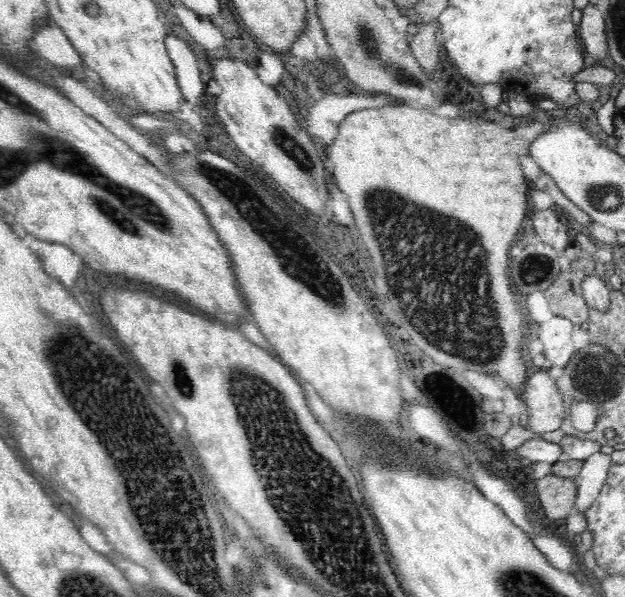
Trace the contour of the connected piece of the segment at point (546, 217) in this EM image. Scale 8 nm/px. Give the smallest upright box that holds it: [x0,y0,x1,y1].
[529,207,573,251]

